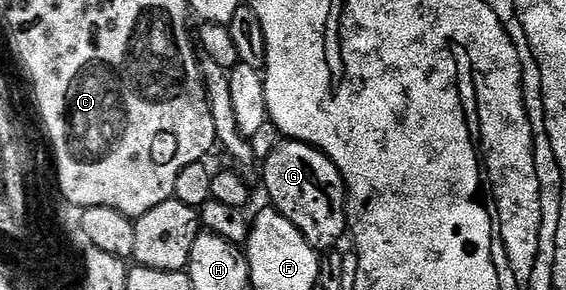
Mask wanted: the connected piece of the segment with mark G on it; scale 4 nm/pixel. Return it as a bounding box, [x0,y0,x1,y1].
[262,139,348,251]

